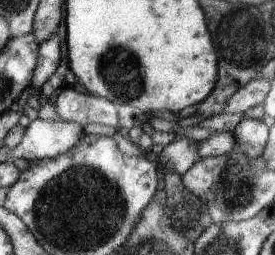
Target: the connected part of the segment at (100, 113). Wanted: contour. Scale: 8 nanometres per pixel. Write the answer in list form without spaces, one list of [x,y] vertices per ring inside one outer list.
[[[71,86],[58,94],[56,111],[62,121],[77,123],[82,127],[88,124],[119,126],[118,103],[112,103],[103,97],[76,92]]]

